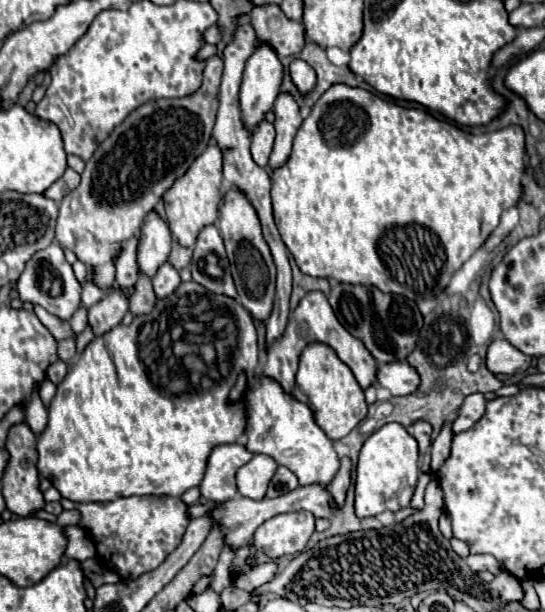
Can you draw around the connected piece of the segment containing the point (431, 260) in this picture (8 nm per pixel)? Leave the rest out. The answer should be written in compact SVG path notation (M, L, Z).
M345 84L331 86L311 108L309 116L303 120L295 140L293 140L293 152L283 168L273 172L271 176L271 198L273 198L273 214L275 224L279 228L279 234L293 254L295 250L295 264L299 270L307 276L315 278L335 278L337 282L345 284L361 284L361 286L375 286L381 292L401 294L409 300L421 300L435 294L441 294L447 286L453 274L471 258L471 254L485 244L489 234L497 228L501 214L517 206L523 186L521 178L525 174L525 132L521 126L507 126L495 132L485 134L469 134L461 128L437 120L425 110L419 108L403 108L397 104L387 102L385 98L379 98L367 90L361 88L349 88Z

